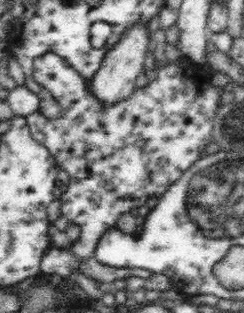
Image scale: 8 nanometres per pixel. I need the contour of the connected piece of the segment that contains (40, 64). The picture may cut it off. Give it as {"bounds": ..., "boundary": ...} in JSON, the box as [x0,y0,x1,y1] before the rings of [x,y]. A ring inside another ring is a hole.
{"bounds":[26,53,225,279],"boundary":[[[45,53],[33,62],[34,78],[47,88],[57,100],[62,114],[49,119],[39,112],[26,117],[28,130],[33,139],[42,143],[55,158],[56,165],[69,174],[67,191],[60,195],[61,215],[80,227],[79,239],[72,243],[70,250],[49,249],[40,261],[41,273],[57,273],[64,279],[69,277],[71,269],[78,269],[79,262],[93,257],[102,235],[115,228],[121,213],[132,211],[144,205],[148,197],[160,198],[167,188],[175,183],[201,158],[204,147],[212,141],[212,127],[219,100],[225,92],[223,87],[211,83],[202,83],[203,75],[191,71],[180,53],[177,59],[157,61],[156,76],[149,79],[147,85],[136,87],[133,93],[115,105],[101,103],[93,95],[89,80],[85,79],[66,59],[54,53]],[[181,77],[195,77],[195,83],[185,83]]]}

